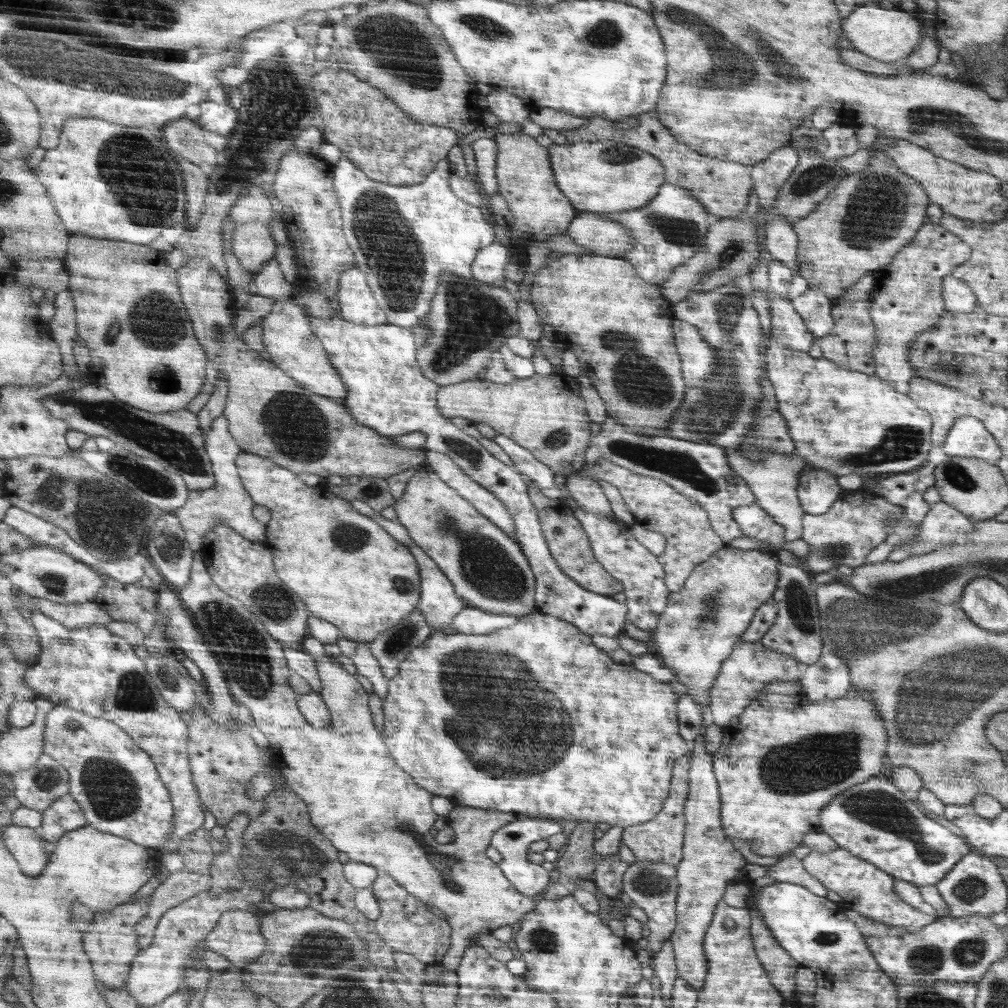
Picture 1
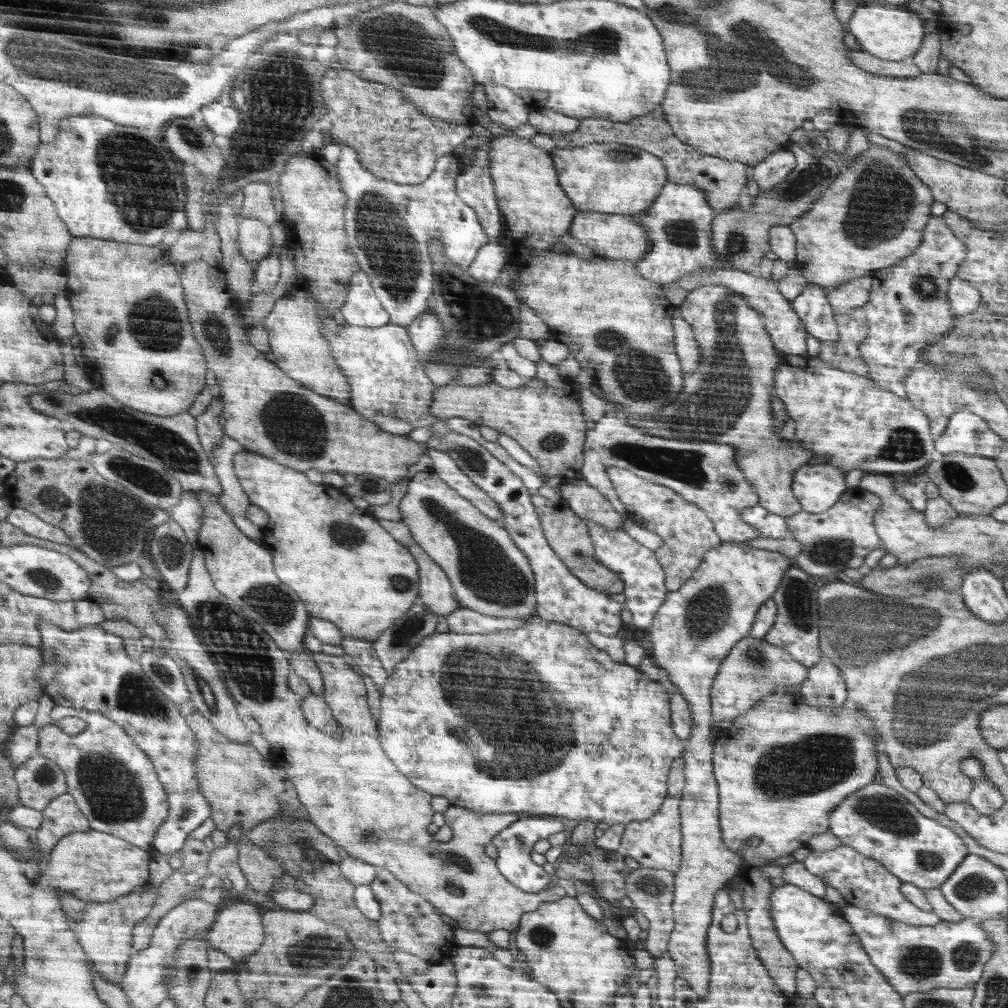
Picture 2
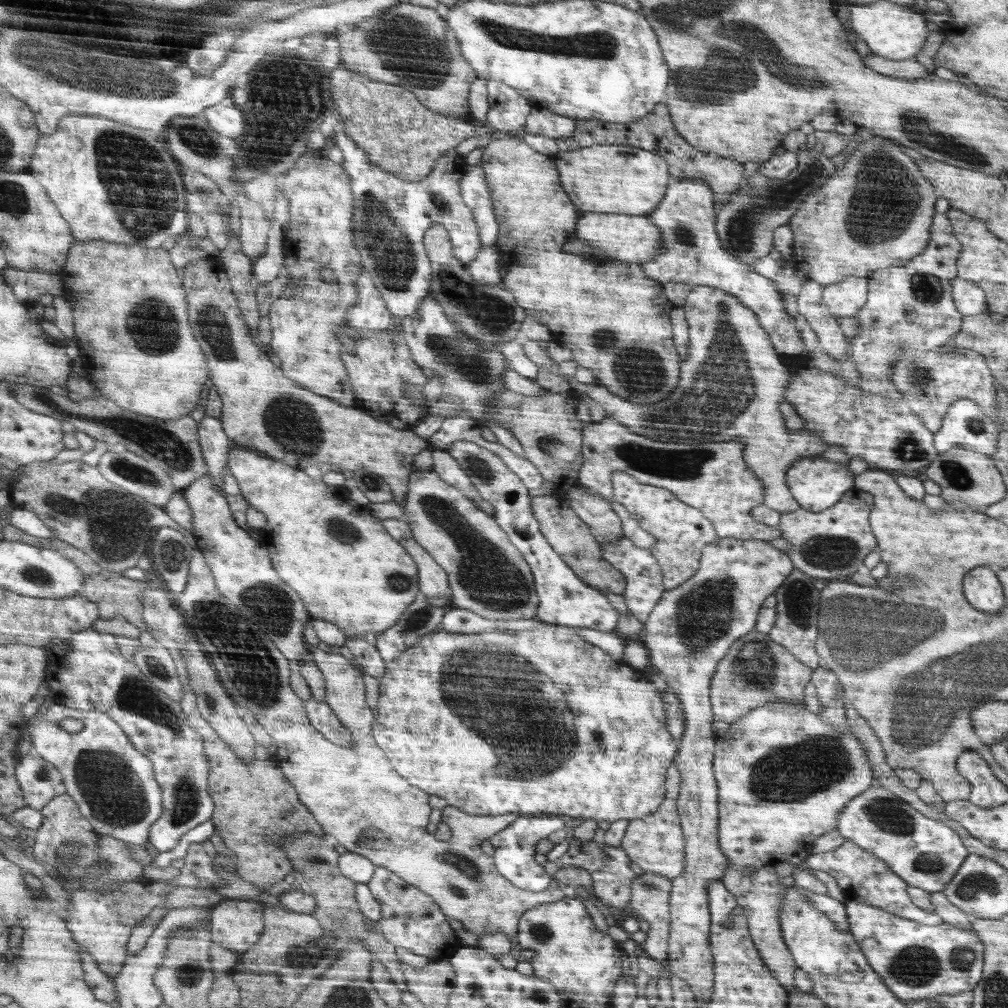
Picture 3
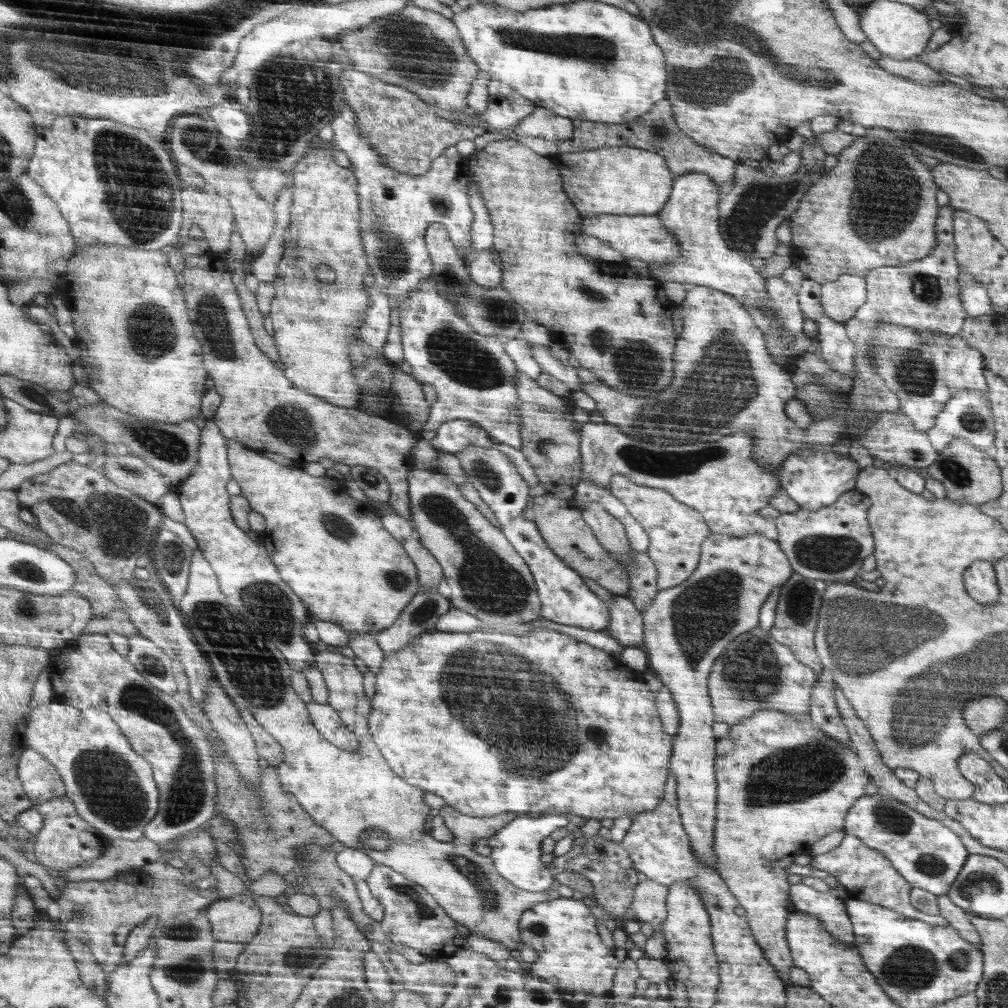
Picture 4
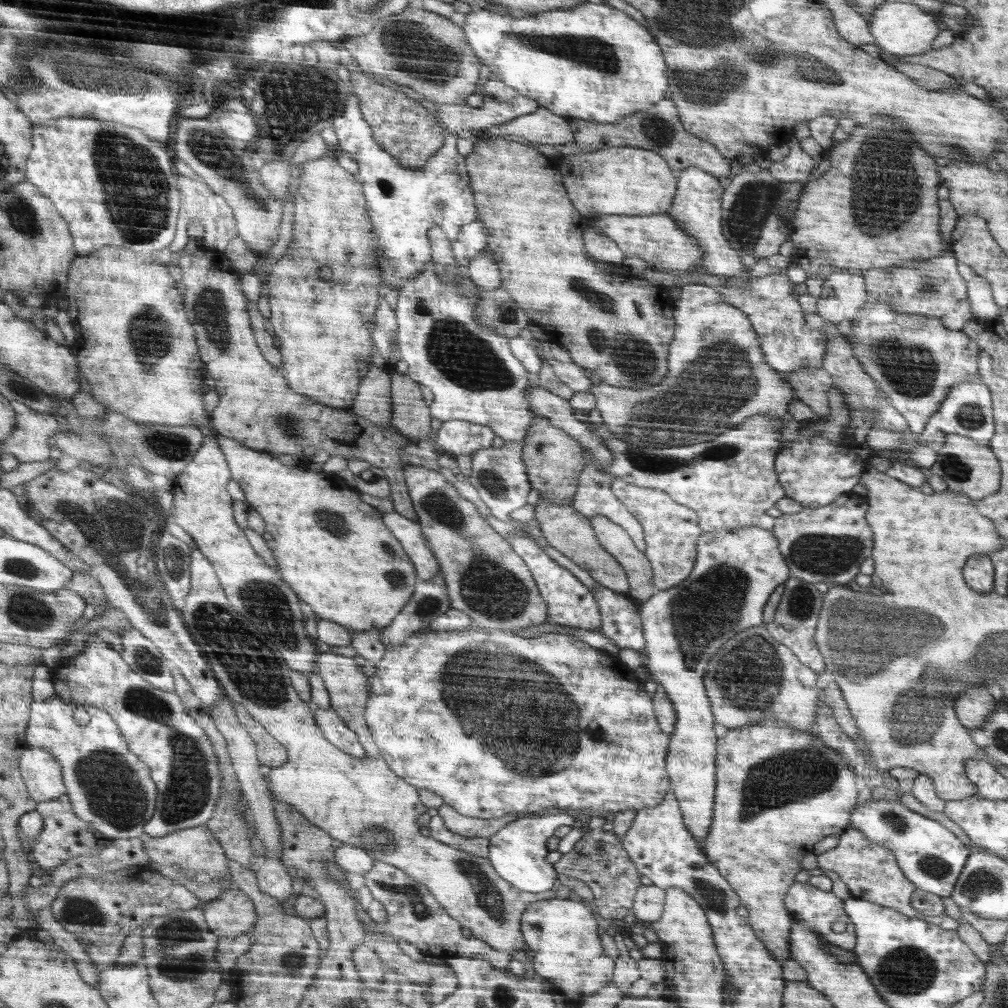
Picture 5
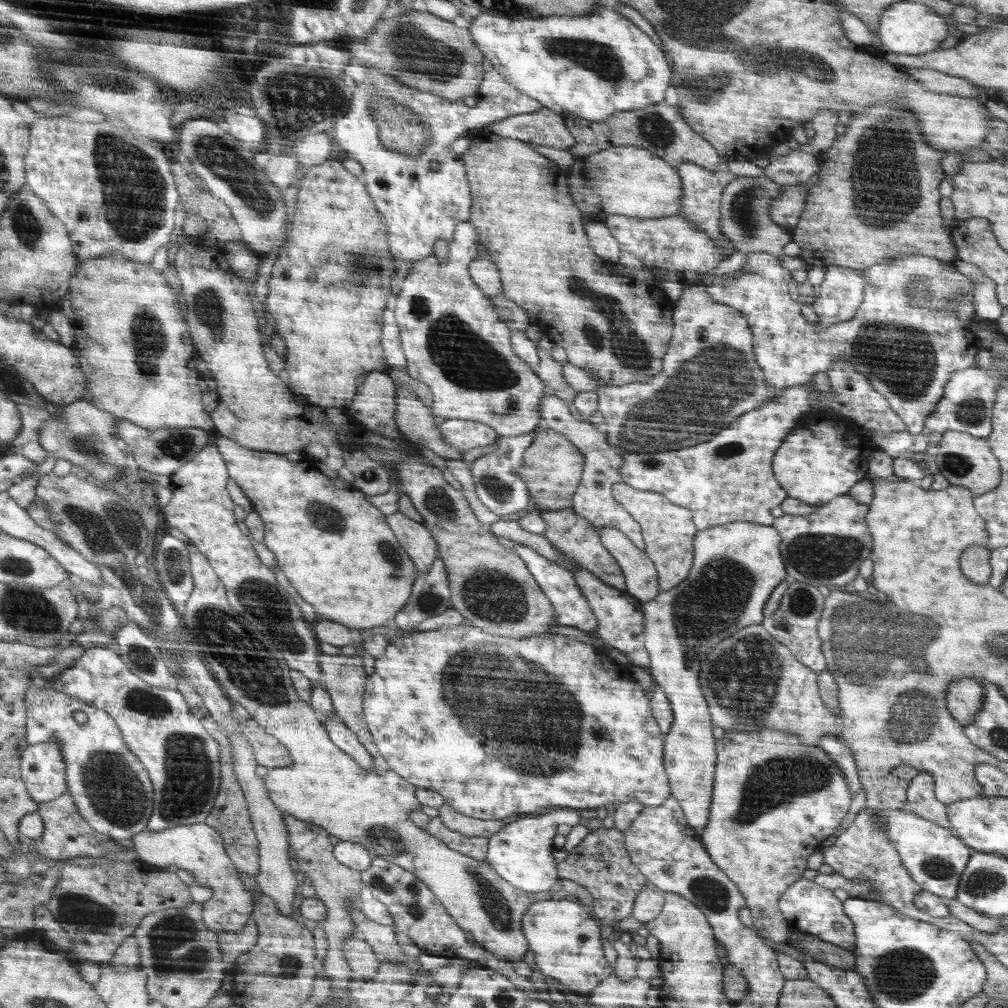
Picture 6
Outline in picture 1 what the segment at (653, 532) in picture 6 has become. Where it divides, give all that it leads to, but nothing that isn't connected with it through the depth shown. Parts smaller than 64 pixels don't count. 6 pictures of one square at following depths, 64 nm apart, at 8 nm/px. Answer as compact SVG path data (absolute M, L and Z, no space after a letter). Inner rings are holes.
M600 460L592 468L585 466L584 473L616 486L623 496L627 510L634 515L635 522L665 536L665 552L659 554L657 559L663 566L665 585L671 593L682 590L685 582L692 576L693 570L726 545L721 535L713 529L708 512L667 482L634 474L633 471L612 464L608 460Z

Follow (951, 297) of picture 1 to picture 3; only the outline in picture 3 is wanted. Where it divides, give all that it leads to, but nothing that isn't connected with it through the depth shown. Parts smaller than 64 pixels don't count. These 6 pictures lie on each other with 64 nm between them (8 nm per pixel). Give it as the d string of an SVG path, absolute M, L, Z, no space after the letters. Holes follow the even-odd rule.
M957 276L952 283L951 295L956 310L963 316L980 314L988 309L984 290L972 280Z

